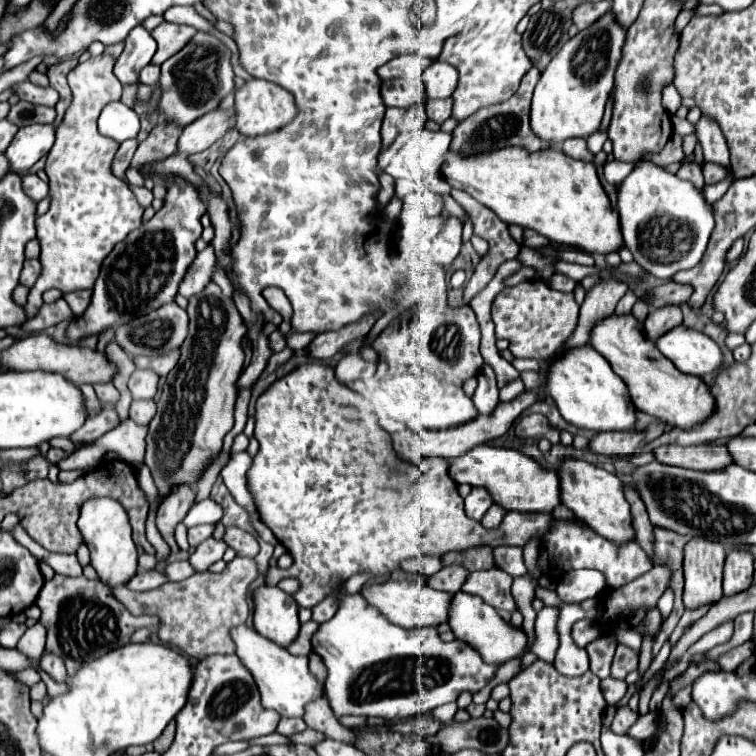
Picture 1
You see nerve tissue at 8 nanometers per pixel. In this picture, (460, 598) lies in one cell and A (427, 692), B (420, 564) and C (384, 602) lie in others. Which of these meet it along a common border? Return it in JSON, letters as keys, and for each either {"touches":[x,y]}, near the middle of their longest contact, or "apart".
{"A":{"touches":[477,650]},"B":"apart","C":{"touches":[449,609]}}

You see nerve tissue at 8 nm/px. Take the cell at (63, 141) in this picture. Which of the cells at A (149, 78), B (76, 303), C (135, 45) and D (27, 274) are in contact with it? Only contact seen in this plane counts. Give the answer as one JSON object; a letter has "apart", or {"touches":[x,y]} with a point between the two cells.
{"A":"apart","B":{"touches":[77,290]},"C":{"touches":[115,74]},"D":{"touches":[38,274]}}

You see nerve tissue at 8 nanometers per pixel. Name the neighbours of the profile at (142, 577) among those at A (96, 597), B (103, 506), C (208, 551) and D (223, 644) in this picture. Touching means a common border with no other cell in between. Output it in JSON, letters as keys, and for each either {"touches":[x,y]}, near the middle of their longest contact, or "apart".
{"A":"apart","B":{"touches":[132,578]},"C":"apart","D":{"touches":[146,590]}}

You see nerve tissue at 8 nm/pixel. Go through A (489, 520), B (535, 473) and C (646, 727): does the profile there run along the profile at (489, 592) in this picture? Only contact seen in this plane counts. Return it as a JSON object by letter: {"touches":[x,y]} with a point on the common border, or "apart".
{"A":"apart","B":"apart","C":"apart"}

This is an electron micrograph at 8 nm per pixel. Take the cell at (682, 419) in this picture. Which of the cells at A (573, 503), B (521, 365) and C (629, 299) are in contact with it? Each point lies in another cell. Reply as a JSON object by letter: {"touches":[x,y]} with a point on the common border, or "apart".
{"A":"apart","B":"apart","C":{"touches":[622,313]}}

